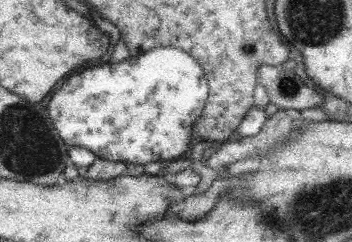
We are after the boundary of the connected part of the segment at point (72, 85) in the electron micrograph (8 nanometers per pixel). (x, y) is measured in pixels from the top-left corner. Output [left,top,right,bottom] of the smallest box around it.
[49,47,206,165]

